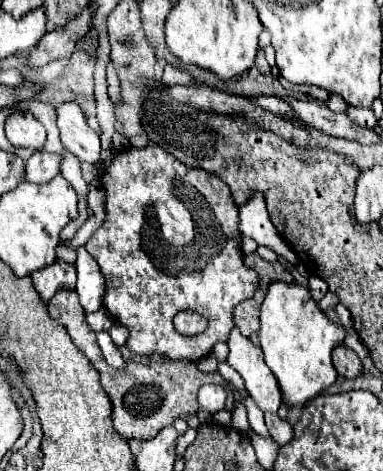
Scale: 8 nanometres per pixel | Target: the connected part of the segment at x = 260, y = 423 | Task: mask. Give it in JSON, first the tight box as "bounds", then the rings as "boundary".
{"bounds":[245,392,270,438],"boundary":[[[246,392],[245,407],[247,410],[248,421],[252,430],[262,437],[268,438],[270,434],[264,421],[264,414],[260,408],[253,402],[253,399]]]}

